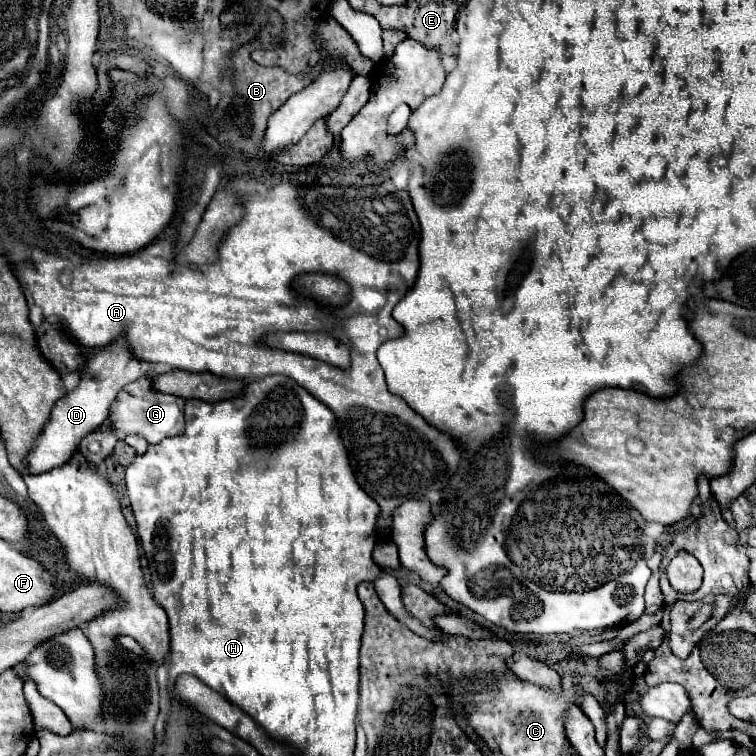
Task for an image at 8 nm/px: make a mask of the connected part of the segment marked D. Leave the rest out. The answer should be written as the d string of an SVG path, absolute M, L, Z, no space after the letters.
M116 342L108 348L104 348L102 352L98 352L94 356L94 360L88 360L86 368L82 370L80 384L72 392L64 394L54 404L48 422L44 424L42 432L38 434L30 454L26 458L28 472L32 472L32 474L34 472L48 472L52 468L60 468L60 466L68 464L70 458L76 454L82 438L88 436L90 432L98 430L102 426L102 422L108 418L108 410L110 410L110 404L114 402L116 394L126 384L148 374L150 368L152 368L152 364L138 362L122 342Z

